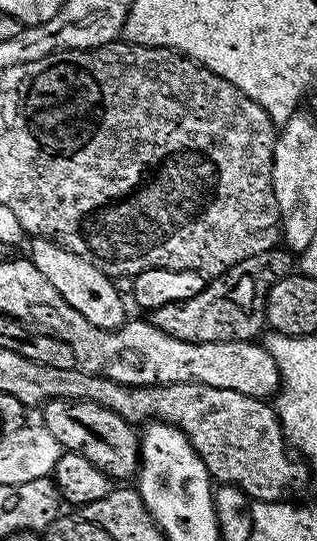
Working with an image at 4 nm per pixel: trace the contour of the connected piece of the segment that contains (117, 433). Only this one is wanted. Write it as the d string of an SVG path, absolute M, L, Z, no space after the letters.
M47 401L41 406L40 413L41 424L52 431L56 443L60 443L65 452L84 455L111 479L133 478L137 474L140 464L140 437L135 426L120 419L116 411L108 411L108 407L100 407L100 403L91 401Z

